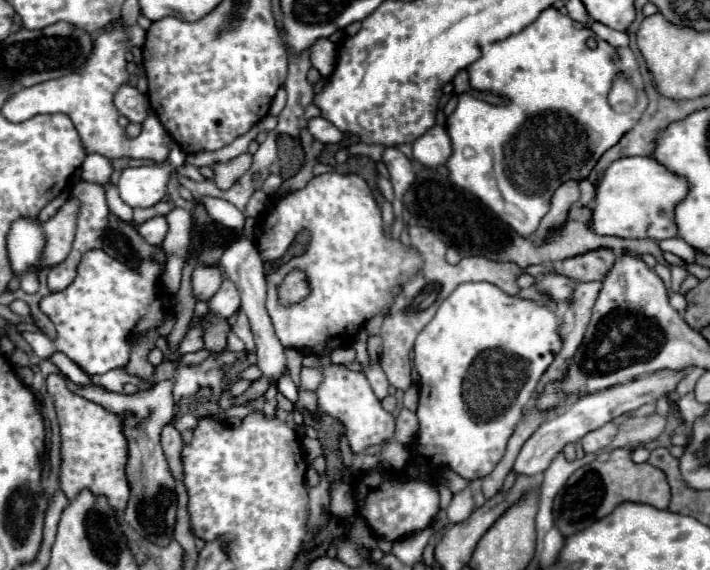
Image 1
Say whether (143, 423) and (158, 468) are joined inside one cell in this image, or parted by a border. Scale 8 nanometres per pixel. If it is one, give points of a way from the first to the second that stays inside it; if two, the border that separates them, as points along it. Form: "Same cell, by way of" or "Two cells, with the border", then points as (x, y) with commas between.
Same cell, by way of (144, 450), (154, 474)

